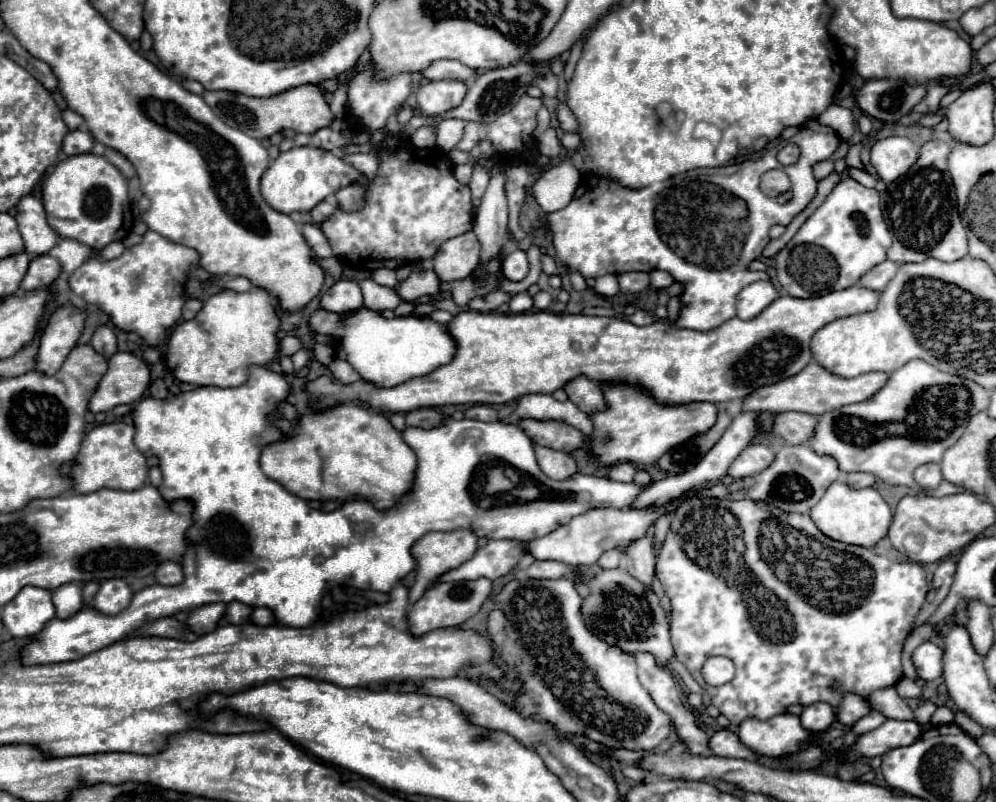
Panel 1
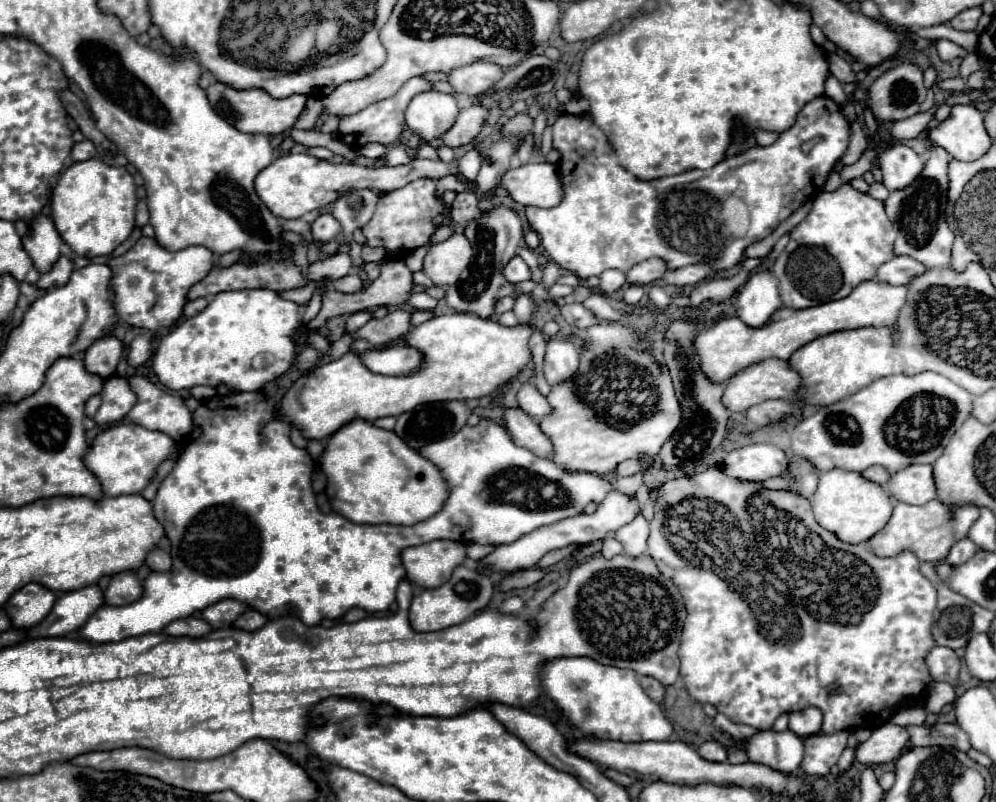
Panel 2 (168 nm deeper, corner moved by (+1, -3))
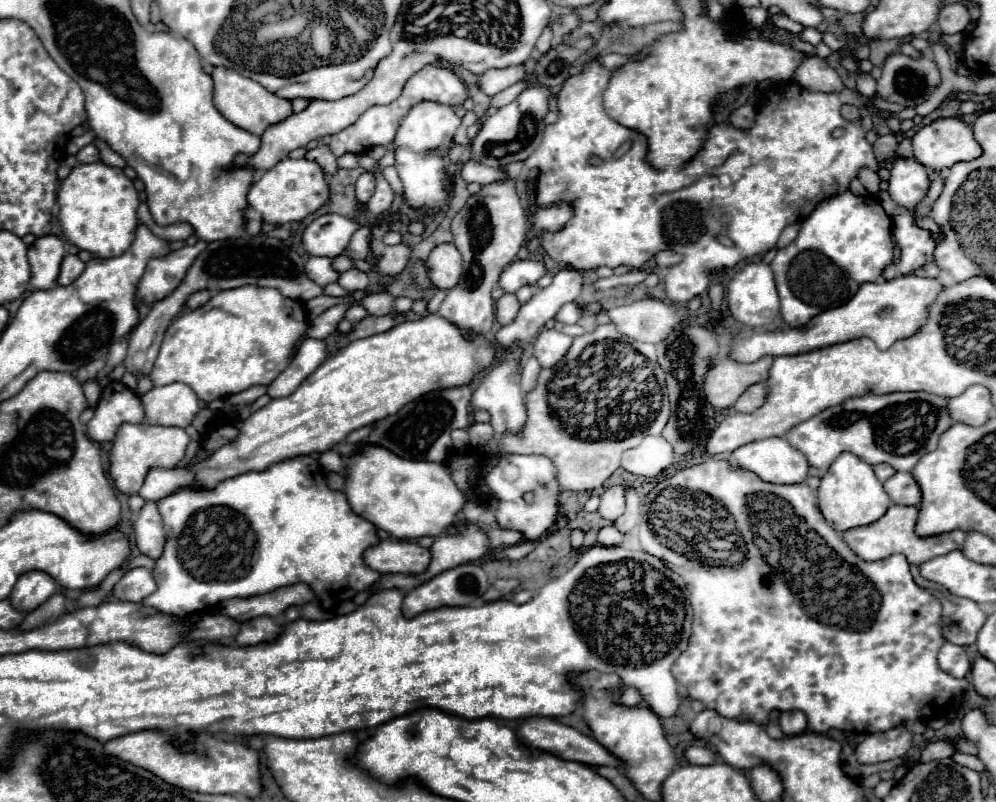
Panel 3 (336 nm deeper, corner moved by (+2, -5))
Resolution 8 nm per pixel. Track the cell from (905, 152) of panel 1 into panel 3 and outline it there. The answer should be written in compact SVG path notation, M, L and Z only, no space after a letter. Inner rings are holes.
M895 158L891 162L889 196L901 208L913 208L929 188L929 170L915 158Z

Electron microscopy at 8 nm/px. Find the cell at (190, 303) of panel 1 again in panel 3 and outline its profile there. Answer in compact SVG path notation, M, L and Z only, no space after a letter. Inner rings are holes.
M199 290L199 292L195 292L195 294L187 300L187 308L189 308L189 310L201 308L203 304L209 302L209 298L211 298L211 292L209 292L209 290Z

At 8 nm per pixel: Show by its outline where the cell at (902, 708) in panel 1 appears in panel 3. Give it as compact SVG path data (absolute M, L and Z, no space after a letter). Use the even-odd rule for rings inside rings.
M941 738L941 740L933 740L929 742L923 750L921 750L921 760L923 762L931 762L931 760L941 760L941 758L949 758L957 752L957 748L953 746L951 740Z

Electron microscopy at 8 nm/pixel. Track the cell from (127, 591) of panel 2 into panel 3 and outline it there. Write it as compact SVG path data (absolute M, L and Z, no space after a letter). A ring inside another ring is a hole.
M133 568L129 570L113 588L113 598L117 600L129 600L129 602L141 602L149 594L155 592L155 580L153 574L147 568Z

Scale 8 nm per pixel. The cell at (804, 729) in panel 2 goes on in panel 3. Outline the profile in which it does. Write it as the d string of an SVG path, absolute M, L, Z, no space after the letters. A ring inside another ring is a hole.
M781 712L779 726L785 736L797 736L807 730L807 720L803 712Z

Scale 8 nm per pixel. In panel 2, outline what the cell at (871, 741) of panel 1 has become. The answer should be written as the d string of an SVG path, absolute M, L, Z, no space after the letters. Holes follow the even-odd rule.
M888 722L880 728L874 728L872 736L866 742L858 744L856 762L866 766L892 762L902 754L902 748L908 742L908 738L910 734L904 726L896 726Z

